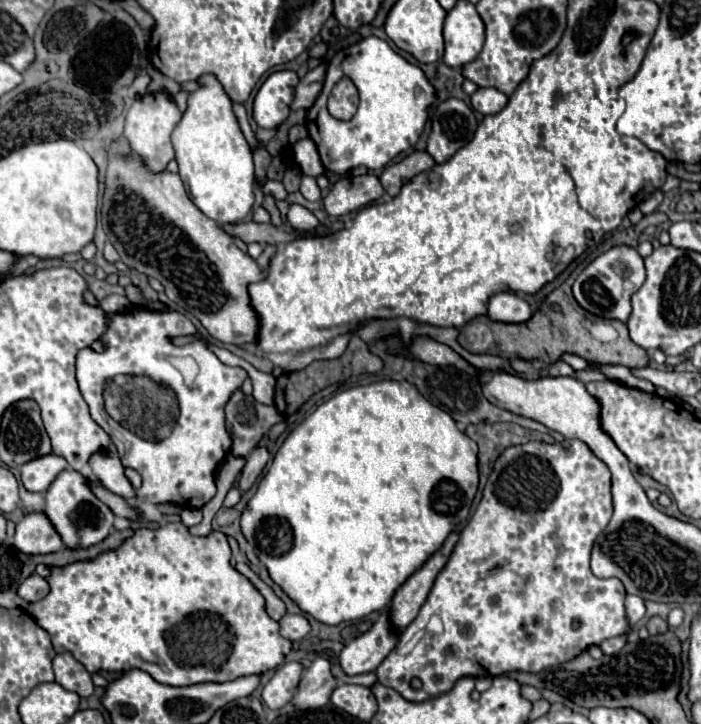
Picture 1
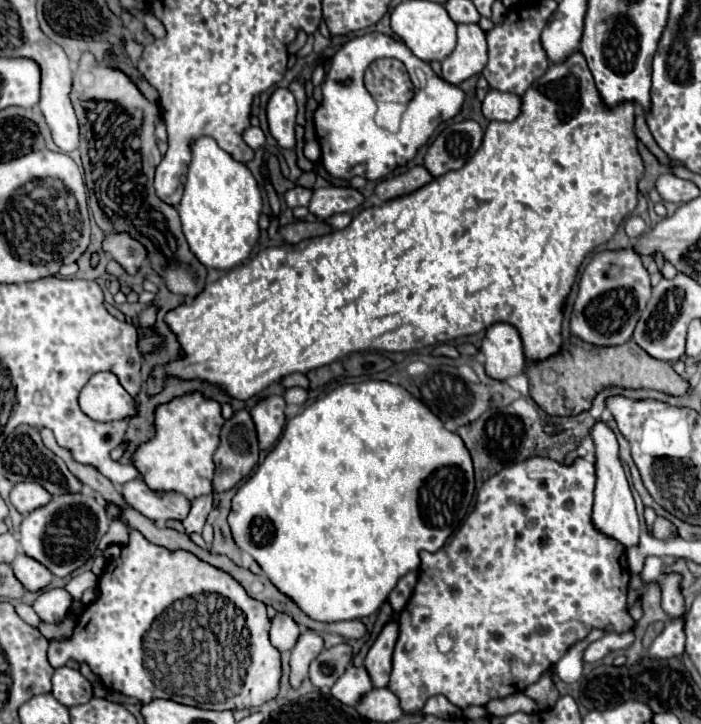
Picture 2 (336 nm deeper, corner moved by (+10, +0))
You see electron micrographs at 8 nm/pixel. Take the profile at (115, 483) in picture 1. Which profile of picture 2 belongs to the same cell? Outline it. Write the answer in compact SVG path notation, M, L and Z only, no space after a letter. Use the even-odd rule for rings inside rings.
M142 479L120 485L120 493L130 507L156 523L166 519L182 521L190 511L190 501L186 497L182 497L180 493L154 493Z

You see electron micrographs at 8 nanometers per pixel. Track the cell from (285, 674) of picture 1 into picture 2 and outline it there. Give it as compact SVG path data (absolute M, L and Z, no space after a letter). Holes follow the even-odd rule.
M306 631L300 635L296 647L292 649L292 657L290 657L290 685L296 689L300 687L302 679L308 675L308 665L316 659L316 655L322 651L324 643L322 637Z

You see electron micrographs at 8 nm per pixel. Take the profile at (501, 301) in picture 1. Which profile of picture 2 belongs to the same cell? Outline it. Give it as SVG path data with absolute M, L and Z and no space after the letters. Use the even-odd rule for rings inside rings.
M494 323L486 329L480 351L484 353L484 367L492 379L506 381L520 375L526 365L520 333L510 323Z

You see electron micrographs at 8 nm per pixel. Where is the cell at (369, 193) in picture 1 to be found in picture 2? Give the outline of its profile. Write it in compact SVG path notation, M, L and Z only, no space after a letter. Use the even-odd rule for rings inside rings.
M324 187L316 189L310 199L310 213L328 219L336 213L350 213L364 203L364 195L352 187Z

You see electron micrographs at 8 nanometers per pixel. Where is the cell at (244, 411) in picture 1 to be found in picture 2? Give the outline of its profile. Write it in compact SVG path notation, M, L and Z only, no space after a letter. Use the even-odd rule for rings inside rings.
M246 409L236 411L222 427L220 447L214 453L214 491L228 491L244 479L258 461L258 441L252 417Z

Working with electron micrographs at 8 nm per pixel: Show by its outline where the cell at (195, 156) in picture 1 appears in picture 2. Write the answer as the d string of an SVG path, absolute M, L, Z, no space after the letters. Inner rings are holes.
M198 137L192 145L192 161L186 175L184 195L178 203L182 231L192 253L206 265L232 269L246 259L260 237L258 217L262 211L260 187L246 165L234 161L212 137Z

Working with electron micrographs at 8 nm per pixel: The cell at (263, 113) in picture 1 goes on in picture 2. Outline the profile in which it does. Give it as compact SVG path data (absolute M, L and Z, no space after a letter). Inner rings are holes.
M278 87L272 93L266 105L266 117L268 117L270 135L278 141L278 145L284 149L294 149L296 145L296 139L294 139L296 101L288 89Z

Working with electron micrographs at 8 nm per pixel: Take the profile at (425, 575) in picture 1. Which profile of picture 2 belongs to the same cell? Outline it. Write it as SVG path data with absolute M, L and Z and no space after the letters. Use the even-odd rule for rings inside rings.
M394 613L390 621L384 625L384 629L380 631L378 639L372 643L364 659L364 667L370 673L374 687L388 685L388 677L392 669L392 651L394 651L396 639L398 639L398 613Z

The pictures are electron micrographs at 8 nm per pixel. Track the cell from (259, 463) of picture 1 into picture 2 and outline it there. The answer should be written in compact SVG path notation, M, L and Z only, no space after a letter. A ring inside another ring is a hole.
M280 395L262 397L250 409L250 415L252 415L252 419L256 423L256 431L258 431L260 451L270 449L274 445L274 441L280 437L280 433L284 429L284 421L286 421L284 409L286 409L286 401Z

